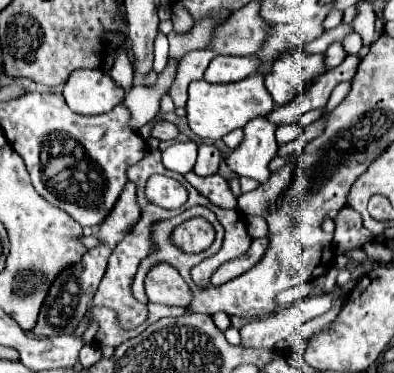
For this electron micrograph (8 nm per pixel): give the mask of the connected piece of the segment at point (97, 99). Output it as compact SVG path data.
M77 69L69 75L63 97L79 115L101 115L111 111L117 103L123 101L125 91L113 83L113 79L101 69Z

